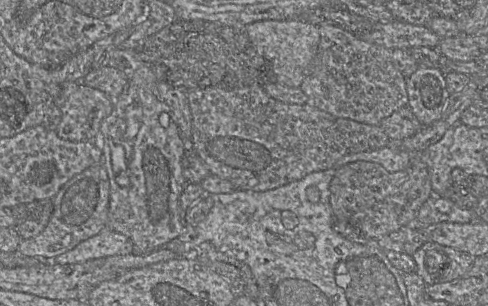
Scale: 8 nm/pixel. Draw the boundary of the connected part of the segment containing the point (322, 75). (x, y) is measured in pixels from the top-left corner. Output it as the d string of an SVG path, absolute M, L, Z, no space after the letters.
M323 23L317 27L320 33L318 50L311 70L300 86L308 97L308 104L333 116L371 125L379 125L396 110L408 106L407 78L395 66L392 50L366 42L357 34L333 24Z

